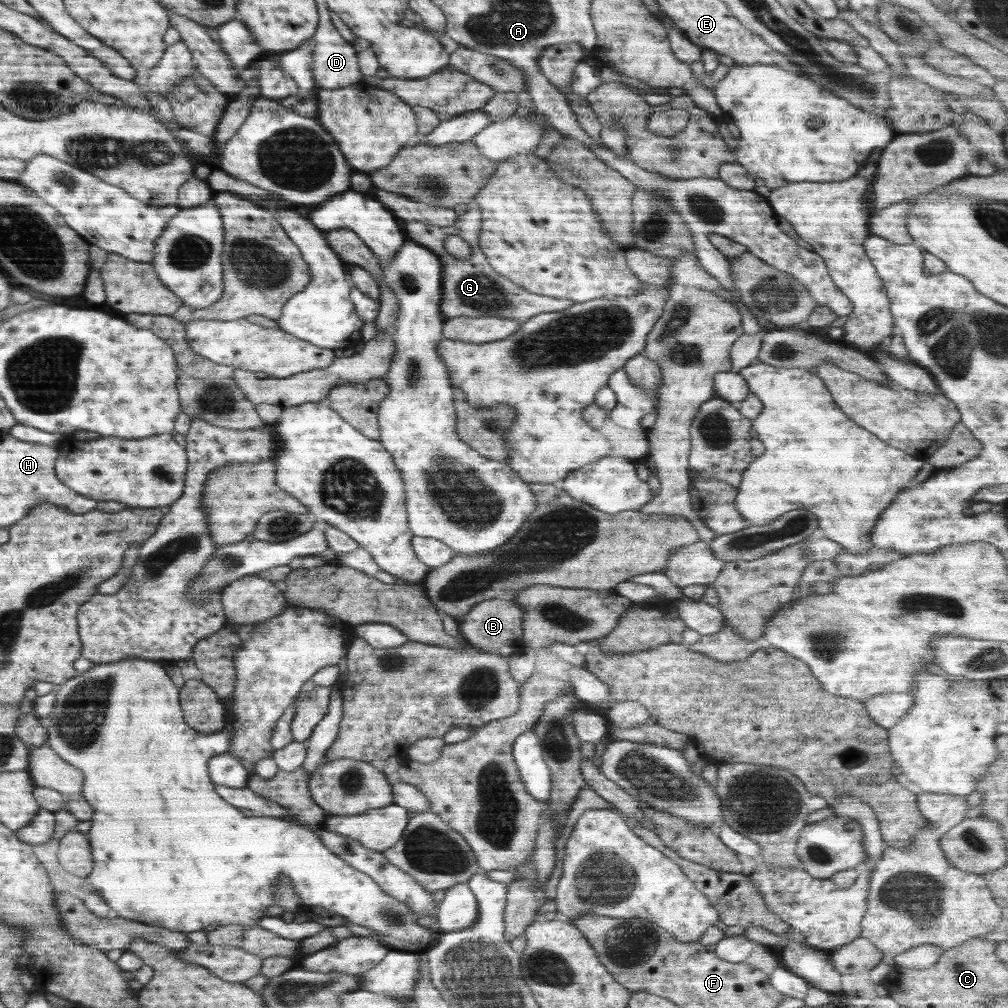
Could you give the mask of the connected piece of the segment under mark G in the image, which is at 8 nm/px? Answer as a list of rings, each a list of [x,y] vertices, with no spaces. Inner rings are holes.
[[[472,204],[468,212],[460,214],[453,226],[436,228],[436,226],[424,222],[401,222],[401,224],[406,224],[406,228],[402,226],[404,236],[428,247],[441,262],[443,298],[439,305],[444,320],[461,316],[469,316],[470,318],[501,316],[502,318],[525,321],[540,313],[566,310],[574,304],[574,301],[567,299],[533,294],[517,286],[514,282],[510,282],[511,280],[498,274],[490,266],[486,255],[479,247],[479,235],[482,234],[482,211],[477,204]],[[449,236],[459,236],[470,245],[472,252],[467,259],[458,260],[445,249],[445,240]]]

